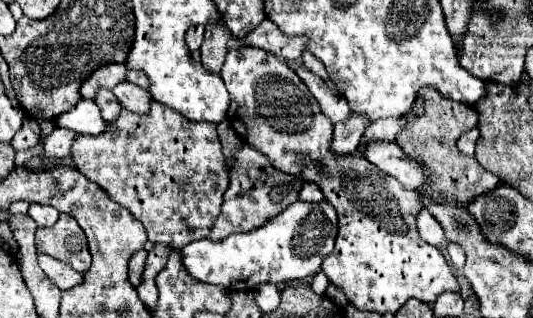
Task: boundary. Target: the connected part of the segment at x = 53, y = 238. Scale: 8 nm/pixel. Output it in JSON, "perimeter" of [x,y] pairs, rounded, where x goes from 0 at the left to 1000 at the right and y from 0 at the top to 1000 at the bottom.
{"perimeter":[[[113,670],[109,701],[98,714],[71,714],[68,783],[128,827],[146,858],[161,858],[173,821],[161,739],[150,708],[135,701],[135,676],[128,670]]]}

